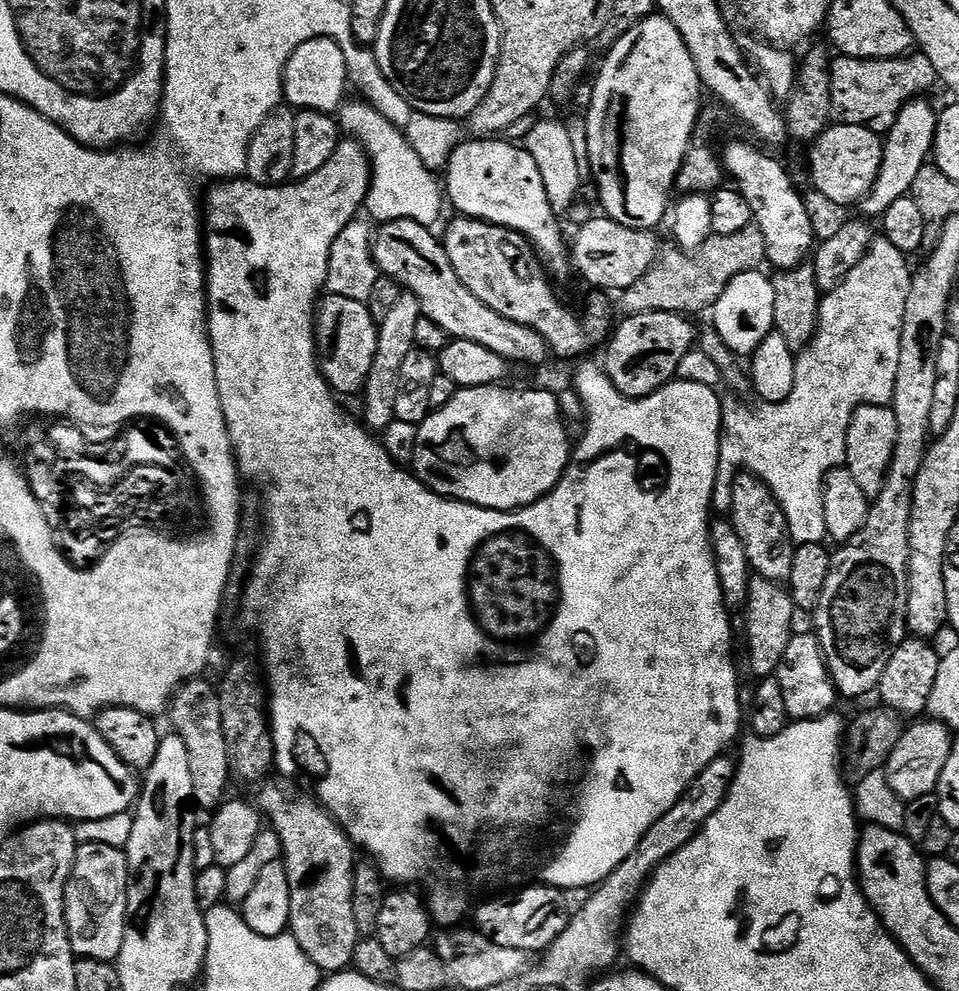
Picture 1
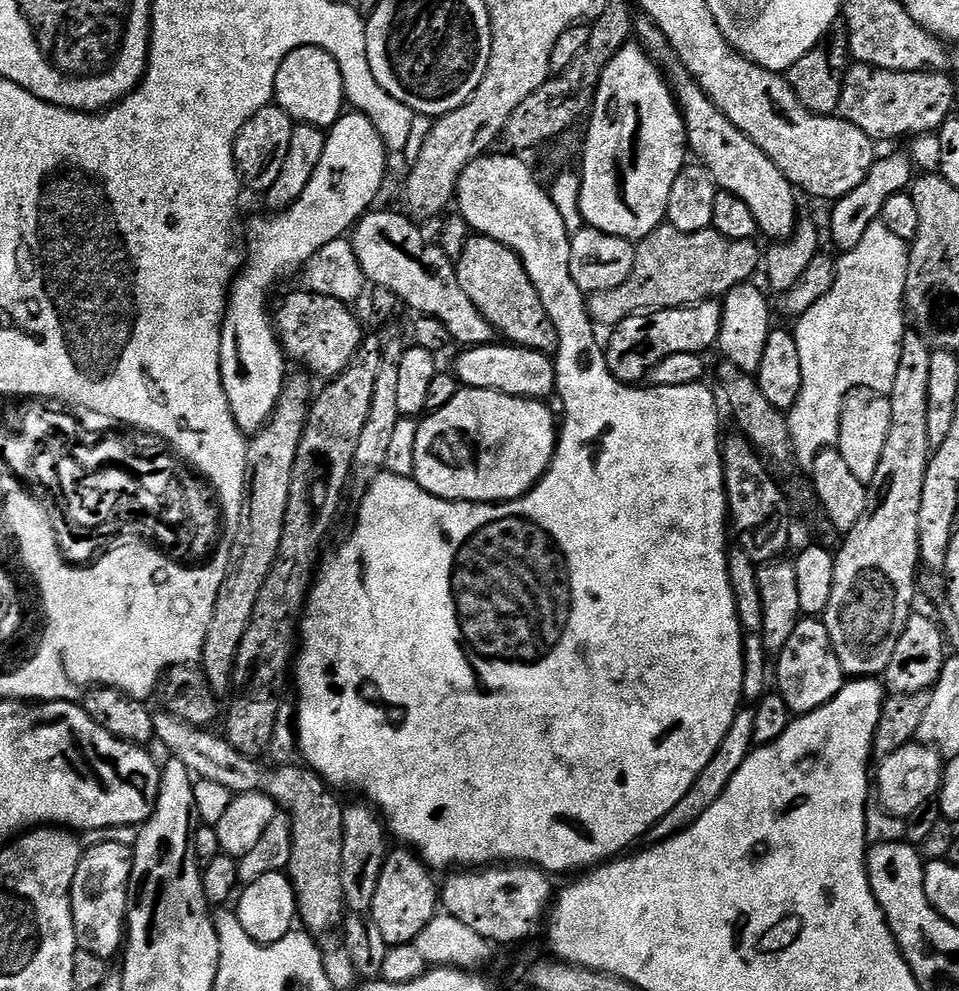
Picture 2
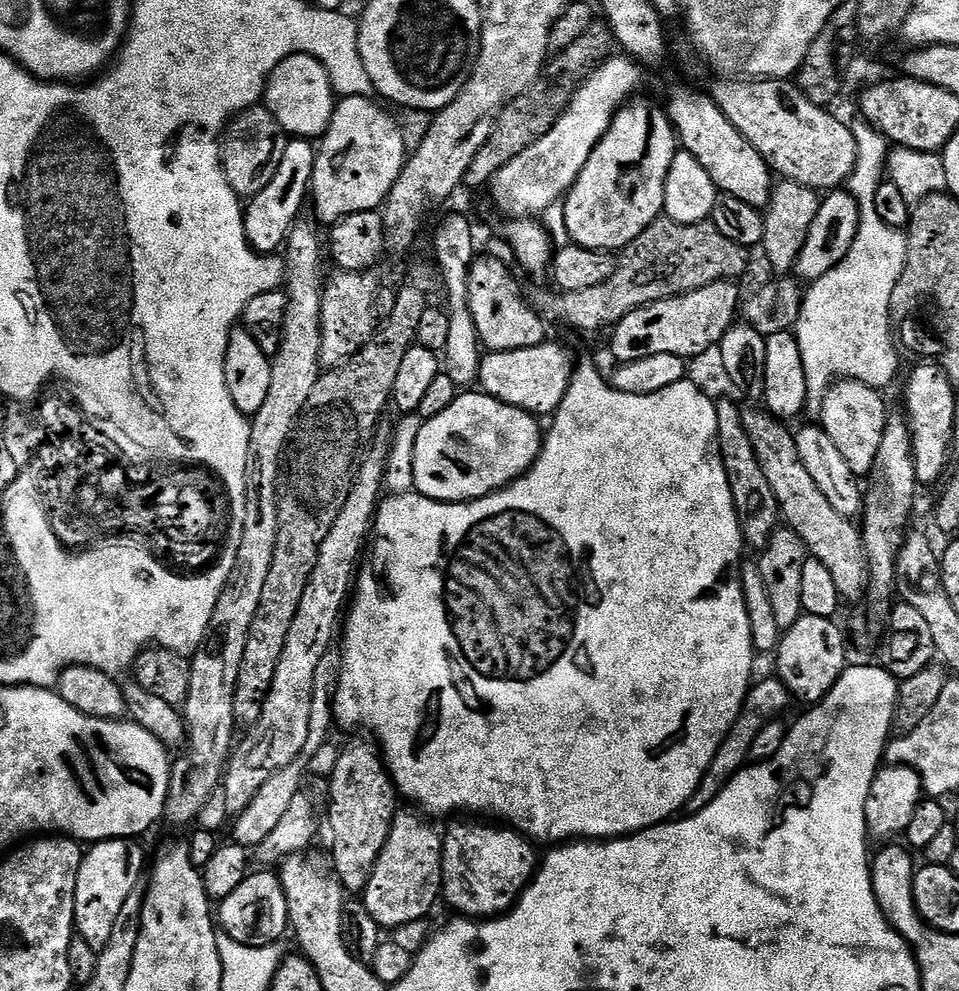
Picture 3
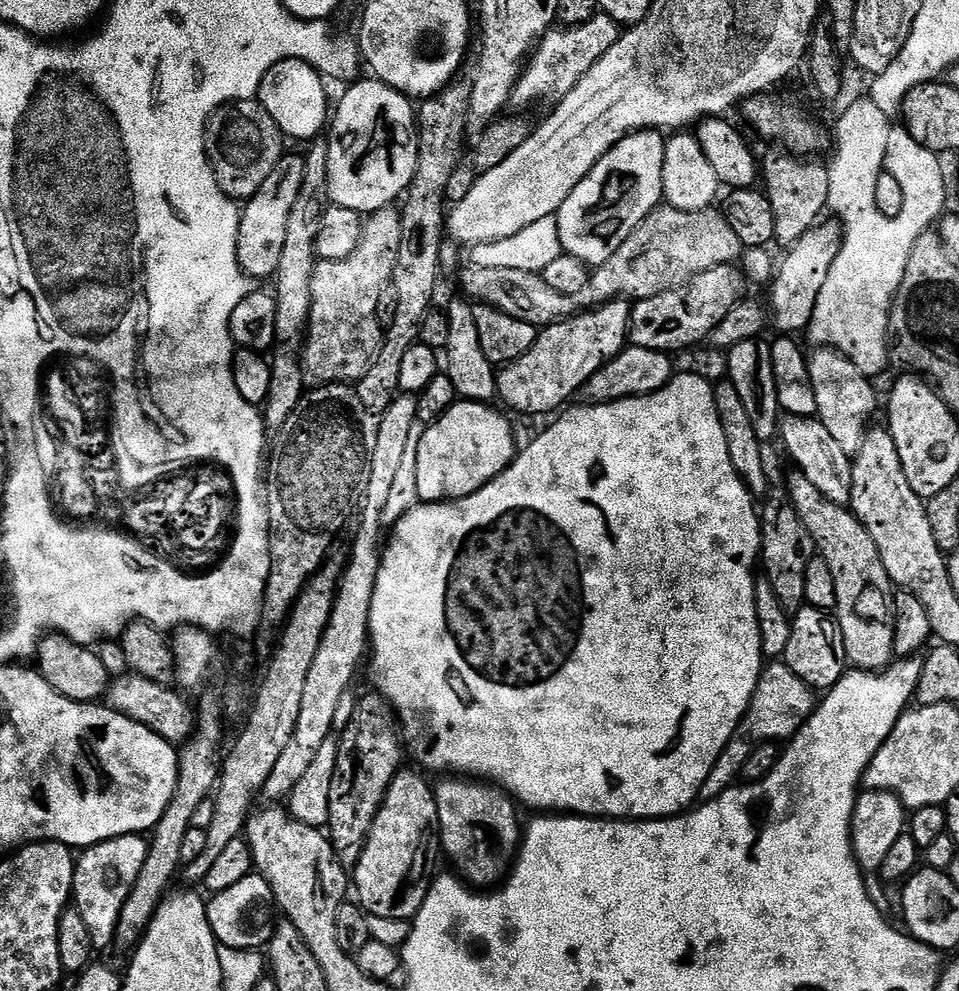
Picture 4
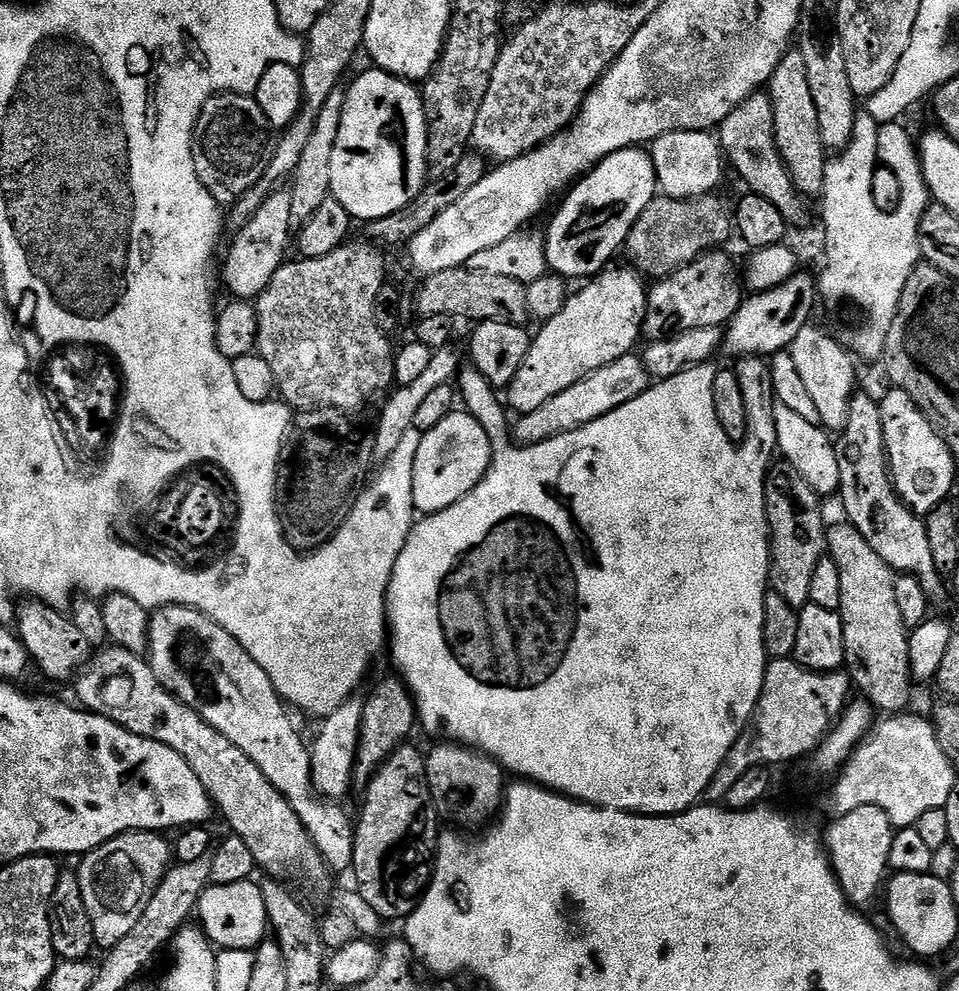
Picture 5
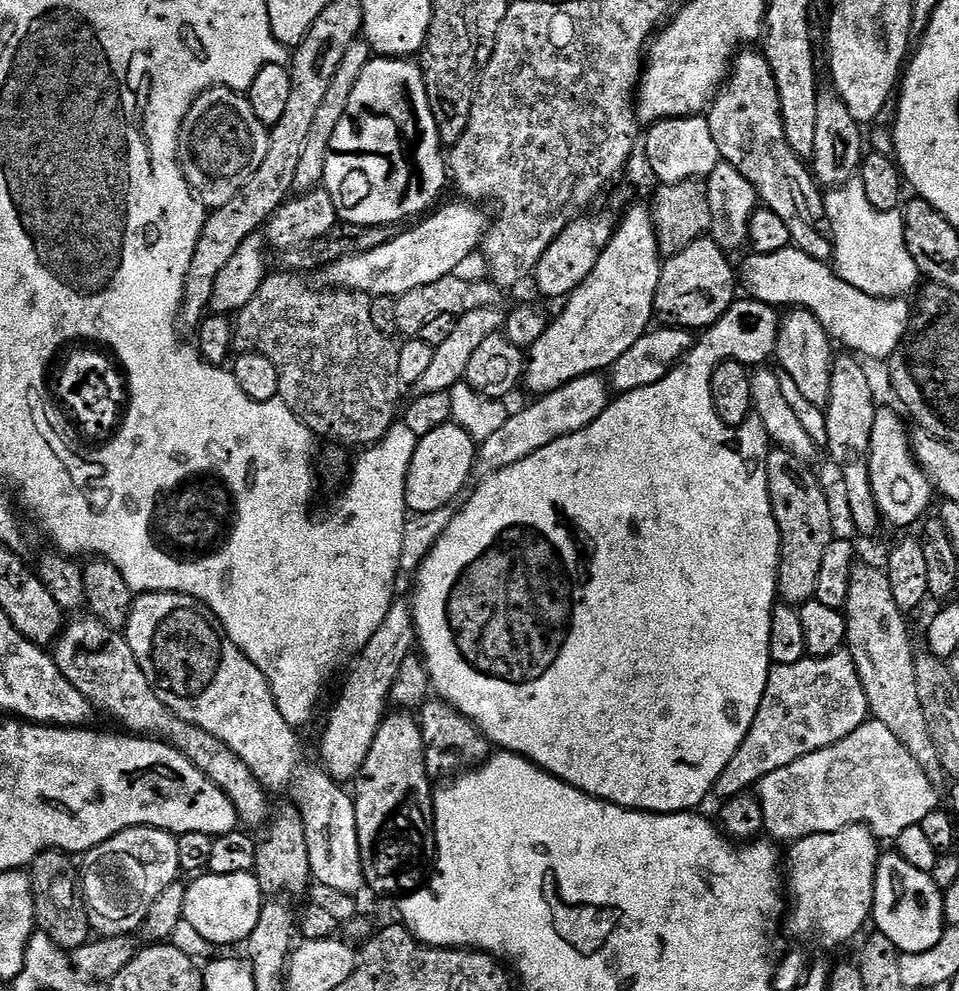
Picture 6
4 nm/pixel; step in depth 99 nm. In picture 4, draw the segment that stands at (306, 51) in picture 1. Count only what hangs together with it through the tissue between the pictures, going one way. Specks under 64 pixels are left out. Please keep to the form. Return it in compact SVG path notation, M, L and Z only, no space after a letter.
M283 60L270 66L270 70L266 70L260 83L259 102L266 110L266 114L274 118L281 133L289 141L311 142L317 139L325 131L330 120L328 92L324 89L325 77L317 69L316 73L312 68L315 67L307 60Z

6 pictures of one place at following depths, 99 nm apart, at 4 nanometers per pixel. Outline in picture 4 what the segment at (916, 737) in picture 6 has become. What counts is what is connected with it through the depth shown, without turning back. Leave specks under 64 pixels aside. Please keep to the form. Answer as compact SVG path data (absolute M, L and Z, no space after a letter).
M792 470L786 481L788 496L792 499L802 526L810 530L819 559L830 566L834 591L838 593L834 619L842 630L849 665L862 672L878 672L893 663L894 630L896 629L896 592L892 580L882 566L882 554L874 546L874 538L858 522L851 507L835 504L798 470Z

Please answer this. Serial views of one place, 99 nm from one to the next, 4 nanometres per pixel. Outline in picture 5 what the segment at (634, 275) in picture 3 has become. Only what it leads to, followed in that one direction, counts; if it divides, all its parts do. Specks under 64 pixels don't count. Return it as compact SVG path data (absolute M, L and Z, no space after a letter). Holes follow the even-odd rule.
M658 194L650 202L650 206L642 210L638 222L628 235L626 253L632 259L629 260L631 267L645 278L663 280L665 276L685 268L707 252L724 246L734 236L734 220L718 197L719 195L709 194L679 200ZM466 267L451 268L434 272L423 277L424 285L416 292L417 317L446 314L453 318L461 316L464 320L479 322L506 322L521 326L529 323L526 306L526 285L514 278L499 274L472 272Z

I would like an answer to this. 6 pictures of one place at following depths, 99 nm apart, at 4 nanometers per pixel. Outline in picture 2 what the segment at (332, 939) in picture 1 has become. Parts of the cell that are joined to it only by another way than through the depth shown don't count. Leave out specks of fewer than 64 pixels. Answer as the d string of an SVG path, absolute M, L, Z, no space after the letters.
M160 710L152 717L155 739L164 743L171 759L182 762L193 777L201 776L220 788L229 788L229 793L265 792L292 821L292 854L286 875L294 885L294 908L300 911L300 920L313 936L323 937L323 932L332 932L341 927L346 916L342 890L343 814L345 805L335 791L324 783L323 778L307 766L295 768L289 762L283 766L263 768L251 756L244 756L230 746L223 735L204 728L195 728L182 718Z

